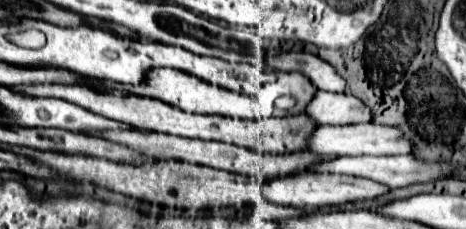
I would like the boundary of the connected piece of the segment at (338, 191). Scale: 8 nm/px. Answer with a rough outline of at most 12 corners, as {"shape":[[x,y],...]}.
{"shape":[[312,171],[278,177],[262,195],[306,211],[368,201],[390,187]]}

